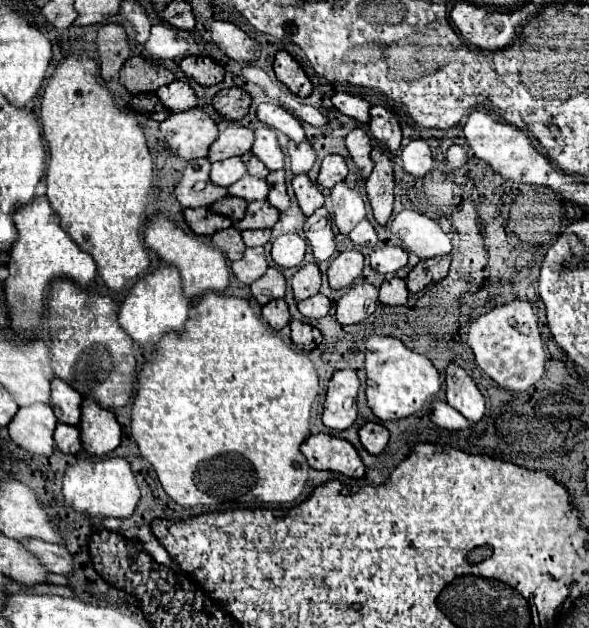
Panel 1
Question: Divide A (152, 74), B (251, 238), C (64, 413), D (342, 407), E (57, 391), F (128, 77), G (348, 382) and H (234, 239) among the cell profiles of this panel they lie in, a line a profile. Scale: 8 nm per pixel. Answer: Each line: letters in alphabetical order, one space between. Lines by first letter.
A F
B
C E
D G
H

